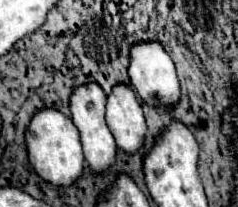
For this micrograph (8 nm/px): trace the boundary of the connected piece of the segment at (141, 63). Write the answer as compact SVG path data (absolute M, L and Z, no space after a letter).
M139 43L131 47L129 77L145 105L165 105L167 109L179 105L181 89L175 65L159 43Z

